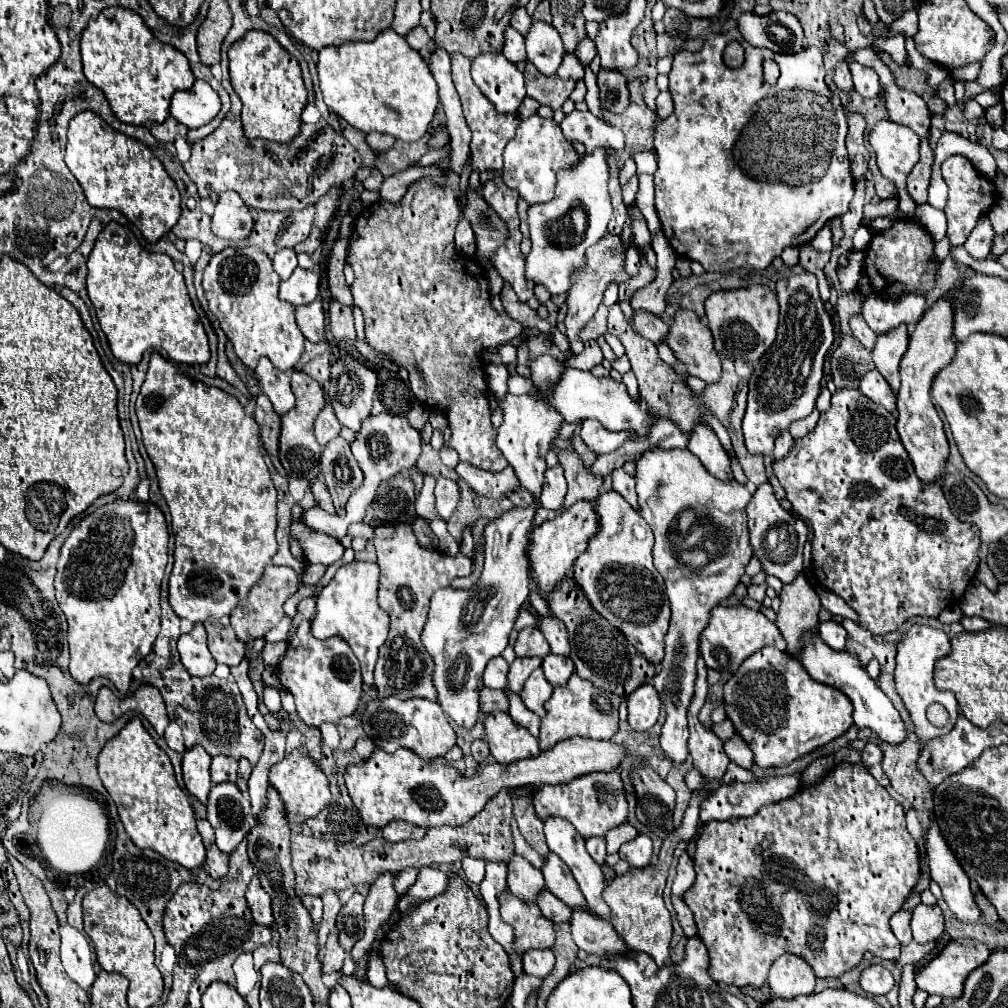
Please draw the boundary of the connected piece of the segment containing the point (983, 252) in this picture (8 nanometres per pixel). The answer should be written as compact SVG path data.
M984 214L980 218L980 222L976 224L976 228L972 230L972 234L968 236L968 240L964 242L964 248L968 250L968 254L976 260L984 260L988 258L988 252L990 252L990 246L992 246L992 238L996 236L988 216Z

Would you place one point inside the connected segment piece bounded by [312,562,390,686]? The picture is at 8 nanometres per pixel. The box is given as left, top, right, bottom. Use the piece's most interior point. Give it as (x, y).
(347, 607)

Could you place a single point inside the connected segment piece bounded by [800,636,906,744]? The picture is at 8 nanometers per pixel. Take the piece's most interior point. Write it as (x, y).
(872, 709)

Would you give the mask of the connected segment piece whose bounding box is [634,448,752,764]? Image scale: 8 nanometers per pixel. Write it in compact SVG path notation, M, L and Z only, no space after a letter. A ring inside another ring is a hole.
M646 450L636 458L634 480L640 516L650 524L656 538L654 564L664 576L672 610L670 630L664 638L666 654L662 672L652 680L668 714L660 746L676 764L680 764L688 756L688 706L694 696L700 634L710 620L710 612L734 594L744 576L744 568L752 558L746 528L746 504L752 494L746 486L734 480L716 480L690 450ZM696 548L706 550L710 560L706 566L692 570L680 560L680 552Z

